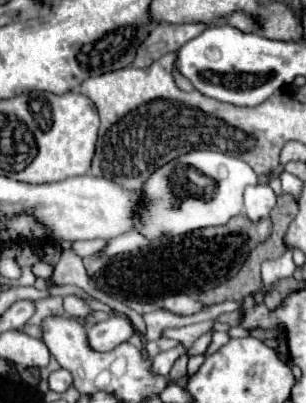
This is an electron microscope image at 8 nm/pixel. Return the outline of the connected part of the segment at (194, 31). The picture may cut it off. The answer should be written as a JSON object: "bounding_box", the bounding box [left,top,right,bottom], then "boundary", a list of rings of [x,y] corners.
{"bounding_box":[133,22,211,68],"boundary":[[[169,22],[157,24],[151,30],[151,34],[147,36],[147,42],[143,42],[143,46],[139,46],[139,54],[133,62],[133,66],[137,66],[137,68],[151,66],[163,54],[179,50],[185,42],[199,36],[209,26],[211,24],[203,24],[203,22],[199,22],[199,24],[169,24]]]}

